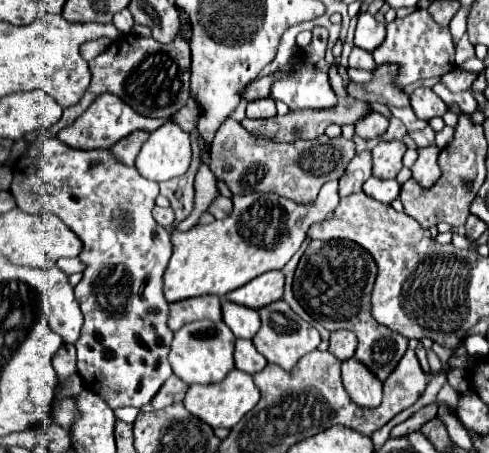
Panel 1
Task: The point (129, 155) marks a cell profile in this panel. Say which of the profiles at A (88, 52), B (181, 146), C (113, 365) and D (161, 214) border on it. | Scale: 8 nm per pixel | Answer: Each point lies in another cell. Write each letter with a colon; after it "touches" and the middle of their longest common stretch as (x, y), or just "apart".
A: apart
B: touches (140, 148)
C: touches (119, 158)
D: apart

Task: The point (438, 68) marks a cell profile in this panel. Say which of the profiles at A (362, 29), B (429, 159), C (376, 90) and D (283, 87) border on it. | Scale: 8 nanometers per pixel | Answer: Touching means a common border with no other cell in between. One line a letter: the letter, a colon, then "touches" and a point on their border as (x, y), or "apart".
A: touches (383, 39)
B: apart
C: touches (396, 74)
D: apart

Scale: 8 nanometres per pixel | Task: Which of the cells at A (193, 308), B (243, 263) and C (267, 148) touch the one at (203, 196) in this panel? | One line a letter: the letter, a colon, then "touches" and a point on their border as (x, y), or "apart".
A: apart
B: touches (184, 230)
C: touches (212, 172)

